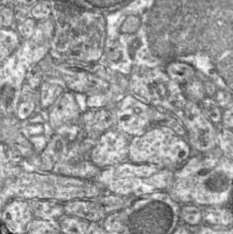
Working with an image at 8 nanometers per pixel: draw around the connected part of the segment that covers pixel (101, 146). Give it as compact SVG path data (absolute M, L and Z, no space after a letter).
M116 129L106 131L97 139L97 144L90 151L88 160L100 169L126 161L130 138Z

